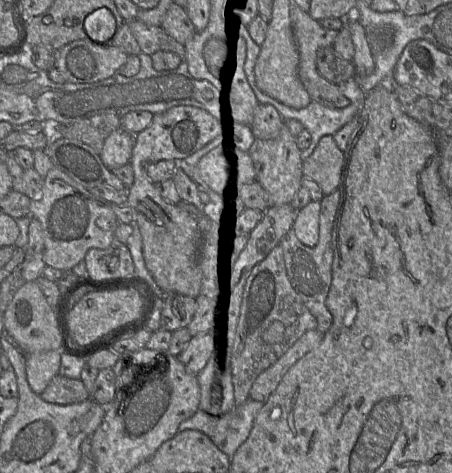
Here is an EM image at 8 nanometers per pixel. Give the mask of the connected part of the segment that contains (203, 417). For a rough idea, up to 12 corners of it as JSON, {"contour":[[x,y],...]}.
{"contour":[[248,398],[223,415],[197,410],[178,431],[204,433],[228,457],[247,439],[264,402]]}

